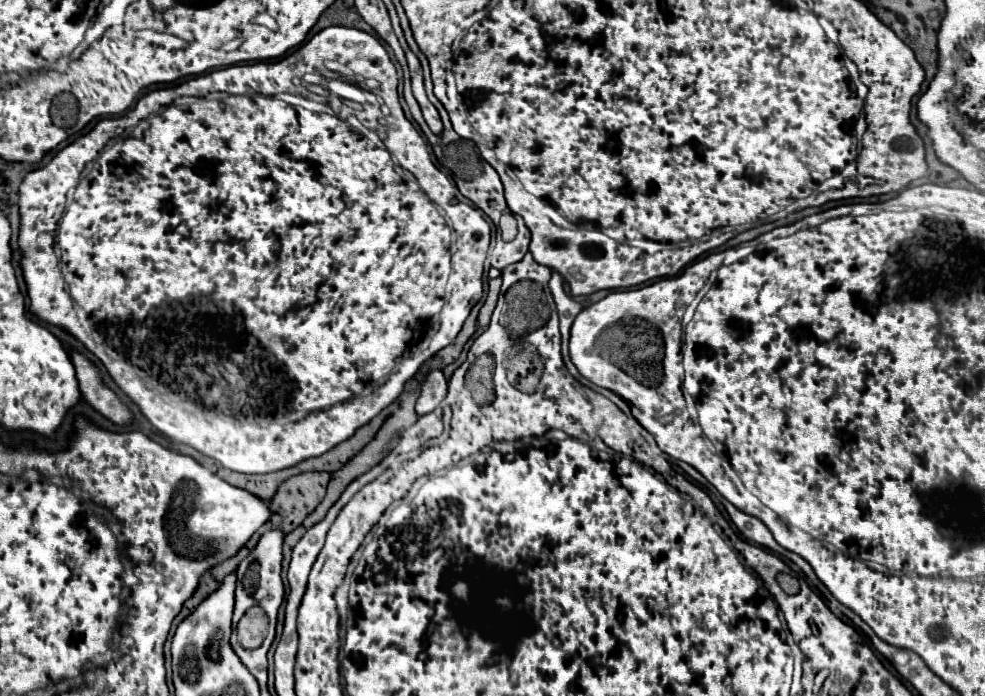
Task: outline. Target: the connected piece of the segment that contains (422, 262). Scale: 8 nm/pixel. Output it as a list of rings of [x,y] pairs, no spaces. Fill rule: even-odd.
[[[326,27],[320,33],[316,33],[308,43],[298,47],[292,55],[288,55],[288,57],[284,57],[284,59],[280,59],[276,63],[252,63],[252,65],[234,65],[234,67],[226,67],[226,69],[216,69],[212,73],[188,79],[188,81],[184,81],[184,83],[180,83],[176,87],[148,93],[126,115],[100,121],[90,133],[78,137],[74,143],[64,147],[48,165],[44,165],[44,167],[40,167],[36,171],[30,171],[24,177],[22,185],[20,185],[20,239],[18,239],[18,243],[20,243],[20,249],[24,251],[22,269],[24,269],[24,279],[26,279],[26,285],[28,285],[30,313],[38,315],[40,319],[44,319],[44,321],[48,321],[52,325],[58,325],[58,327],[66,329],[76,339],[80,339],[84,343],[84,347],[90,353],[94,353],[104,363],[104,367],[108,369],[112,379],[118,383],[118,387],[140,407],[140,411],[148,417],[148,421],[158,431],[162,431],[170,439],[176,439],[176,441],[180,441],[184,445],[190,445],[190,447],[198,449],[200,453],[220,461],[224,467],[228,467],[232,471],[238,471],[238,473],[272,473],[272,471],[280,471],[280,469],[292,467],[294,463],[300,463],[304,459],[318,457],[318,455],[330,451],[332,447],[336,447],[338,443],[350,439],[356,429],[360,429],[362,425],[370,423],[384,407],[388,407],[402,393],[404,383],[418,372],[418,367],[426,359],[432,357],[430,355],[432,351],[434,353],[440,351],[442,347],[446,347],[458,335],[458,331],[462,329],[462,323],[466,321],[470,309],[484,295],[480,279],[482,279],[482,265],[484,265],[484,259],[486,259],[492,235],[491,226],[489,223],[486,223],[482,212],[476,209],[476,207],[468,205],[468,203],[458,201],[456,185],[432,163],[426,141],[420,137],[420,133],[414,129],[414,125],[404,117],[404,111],[402,111],[402,107],[398,103],[396,87],[398,87],[396,67],[392,65],[386,49],[380,45],[380,41],[376,37],[368,35],[366,31],[354,29],[354,27]],[[346,67],[350,67],[350,71],[354,75],[360,75],[360,77],[364,77],[364,81],[368,81],[368,85],[364,85],[366,89],[350,83],[344,77],[346,75]],[[294,77],[298,77],[296,79],[298,89],[304,87],[306,91],[318,95],[320,99],[294,95],[294,91],[296,91]]]

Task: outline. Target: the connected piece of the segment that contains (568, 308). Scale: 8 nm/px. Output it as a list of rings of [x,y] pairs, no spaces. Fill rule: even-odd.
[[[556,271],[552,273],[548,287],[550,287],[550,293],[554,297],[554,303],[556,303],[556,309],[558,309],[558,317],[560,317],[562,357],[564,357],[564,363],[568,365],[568,369],[572,371],[572,363],[570,363],[570,357],[568,357],[568,337],[570,337],[572,321],[582,311],[582,305],[578,301],[574,301],[568,293],[564,293],[564,289],[562,289],[562,275],[558,275]]]

